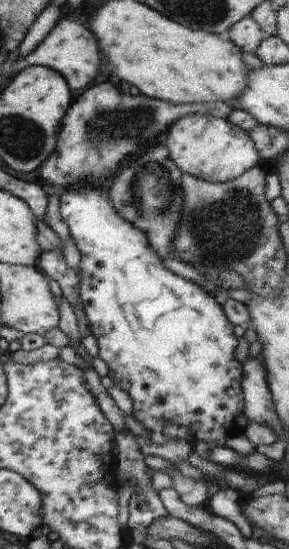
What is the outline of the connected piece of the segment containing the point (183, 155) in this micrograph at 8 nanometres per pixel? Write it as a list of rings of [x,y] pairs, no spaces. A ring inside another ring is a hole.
[[[186,115],[169,128],[164,141],[173,163],[189,175],[208,182],[223,183],[237,179],[246,171],[262,164],[249,132],[212,115]]]

